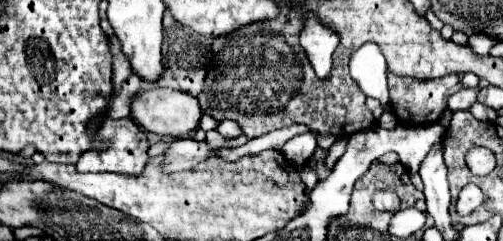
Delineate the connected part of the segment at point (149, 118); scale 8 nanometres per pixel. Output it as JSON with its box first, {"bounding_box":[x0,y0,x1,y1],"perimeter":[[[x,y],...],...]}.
{"bounding_box":[129,88,203,138],"perimeter":[[[153,88],[153,90],[147,90],[147,92],[135,94],[131,98],[129,108],[131,108],[129,118],[135,124],[139,124],[141,128],[145,128],[153,134],[159,134],[159,136],[175,136],[175,138],[183,138],[183,136],[191,134],[197,128],[201,114],[203,114],[197,98],[193,98],[185,92],[171,90],[171,88]]]}

